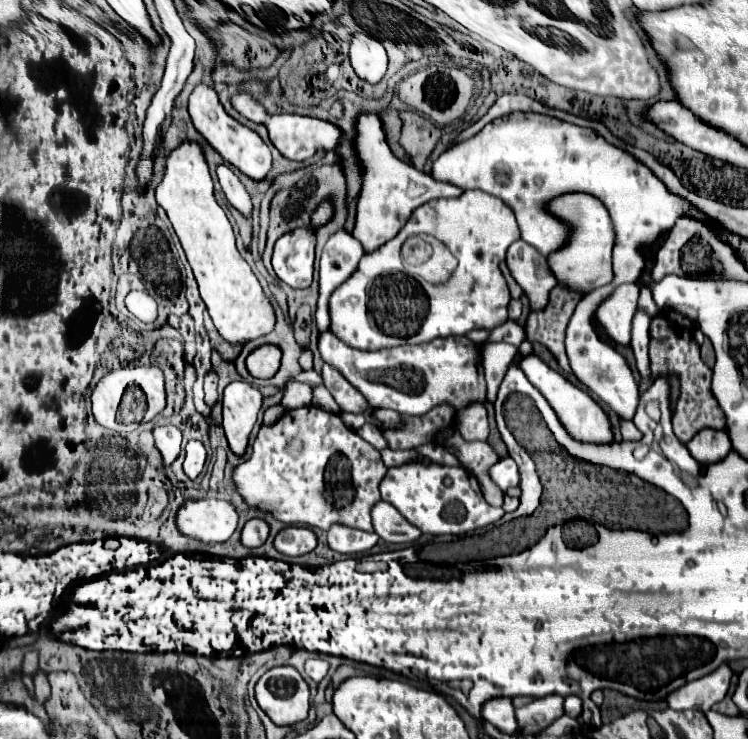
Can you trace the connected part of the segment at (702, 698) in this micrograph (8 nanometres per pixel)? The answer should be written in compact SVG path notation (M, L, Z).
M724 663L710 675L686 683L678 691L672 691L666 697L666 703L670 709L676 711L700 709L702 713L706 713L708 709L712 709L714 703L722 701L730 693L730 687L732 687L732 669Z

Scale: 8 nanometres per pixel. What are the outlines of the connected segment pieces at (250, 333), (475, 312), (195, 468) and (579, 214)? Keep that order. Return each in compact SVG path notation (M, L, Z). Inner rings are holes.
M182 141L174 151L170 151L170 155L166 155L166 169L156 183L154 193L156 203L166 211L180 239L216 329L230 343L238 345L270 333L276 323L272 301L266 297L250 265L236 249L232 225L216 203L208 163L196 141Z
M470 189L470 191L462 191L460 197L428 201L412 213L412 217L406 221L406 225L400 229L400 233L394 239L390 239L388 243L384 243L372 253L366 253L360 259L352 277L346 283L342 283L340 289L334 291L330 327L332 331L336 331L336 335L340 335L340 339L344 339L344 343L350 343L350 347L356 347L356 349L424 343L436 337L466 335L468 331L480 329L480 327L494 329L508 319L510 291L500 271L500 261L504 261L510 243L514 243L516 239L520 239L516 217L500 197L494 197L478 189ZM418 233L430 233L430 235L436 235L436 239L444 239L444 243L450 245L450 251L456 255L456 259L460 259L448 283L432 285L424 279L408 277L402 271L400 247L406 241L406 237L418 235Z
M188 441L186 443L186 459L184 459L184 473L190 479L196 479L206 463L206 449L200 441Z
M576 191L572 195L564 193L564 195L554 197L552 201L546 203L546 211L552 213L556 219L564 221L570 229L568 241L546 257L548 267L550 267L552 275L556 277L558 285L566 285L574 293L588 295L590 291L610 283L612 281L614 225L612 225L612 219L604 207L604 203L600 203L600 199L596 199L590 193Z

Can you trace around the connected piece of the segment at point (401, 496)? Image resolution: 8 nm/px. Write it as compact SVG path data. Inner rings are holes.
M418 461L404 463L400 467L388 469L386 477L380 483L380 493L382 499L392 503L412 525L430 535L462 535L472 529L486 527L504 515L502 509L490 507L484 501L478 479L462 467L436 463L424 465ZM444 479L448 479L450 483L446 483Z

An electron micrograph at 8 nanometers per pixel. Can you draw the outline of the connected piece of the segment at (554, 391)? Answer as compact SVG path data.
M520 351L516 353L516 357L512 359L510 365L516 365L524 371L524 375L528 377L528 381L548 399L548 403L552 405L552 409L556 411L556 415L560 417L562 425L568 429L568 433L574 439L586 441L586 443L610 443L612 441L612 429L610 429L610 421L606 417L606 413L600 409L600 405L584 391L580 391L576 385L572 385L566 377L562 377L558 371L550 369L538 355L530 353L530 355L522 355Z

